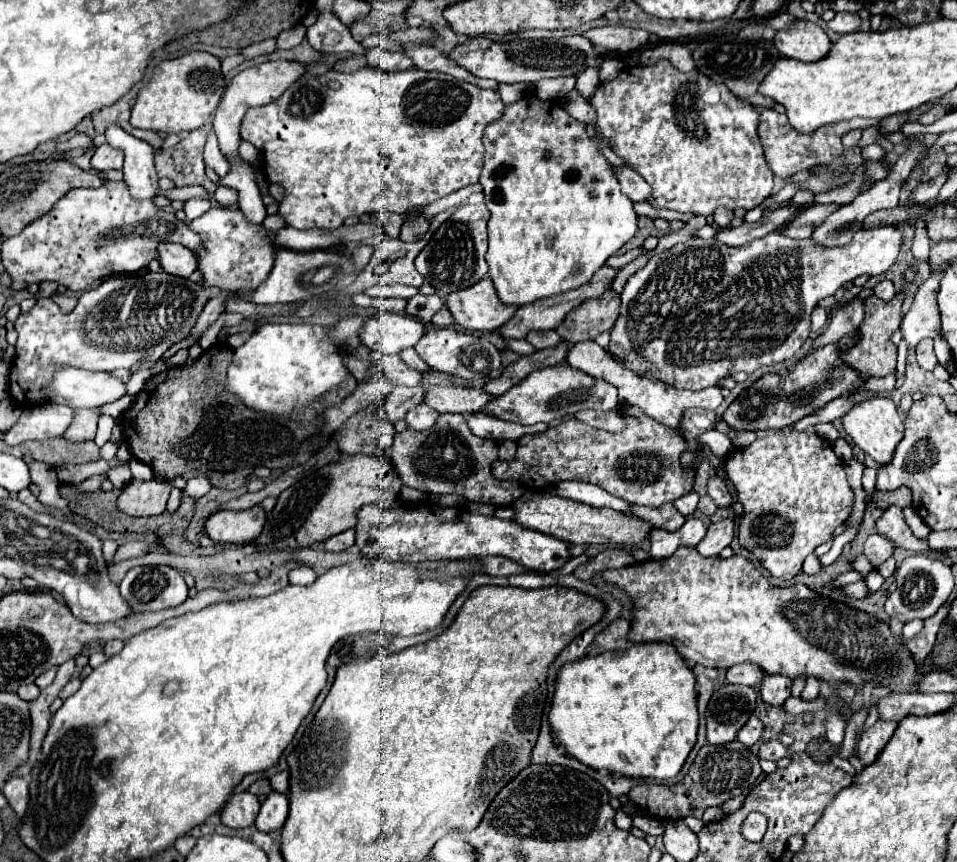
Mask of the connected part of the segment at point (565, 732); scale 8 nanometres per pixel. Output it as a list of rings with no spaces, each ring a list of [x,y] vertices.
[[[639,643],[625,651],[585,655],[573,663],[565,663],[557,673],[549,723],[567,753],[587,767],[607,769],[609,773],[625,777],[668,780],[681,771],[697,741],[699,715],[695,675],[673,645]]]

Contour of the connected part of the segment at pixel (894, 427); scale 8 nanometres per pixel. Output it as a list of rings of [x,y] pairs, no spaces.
[[[873,397],[863,403],[857,403],[847,415],[843,415],[843,427],[849,435],[849,439],[861,447],[869,457],[873,457],[877,463],[887,465],[893,459],[895,447],[903,437],[903,421],[897,413],[897,407],[887,397]]]

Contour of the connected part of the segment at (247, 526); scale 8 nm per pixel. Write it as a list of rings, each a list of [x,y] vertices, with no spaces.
[[[261,505],[243,511],[221,509],[207,517],[205,531],[213,541],[223,543],[249,543],[253,541],[265,525],[265,511]]]

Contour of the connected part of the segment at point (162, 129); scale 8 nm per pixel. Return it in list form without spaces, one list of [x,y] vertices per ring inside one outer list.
[[[193,51],[179,59],[163,61],[155,67],[149,85],[139,91],[137,103],[131,109],[131,125],[165,135],[201,129],[213,121],[213,112],[221,101],[223,89],[225,81],[221,75],[221,63],[209,53]]]

